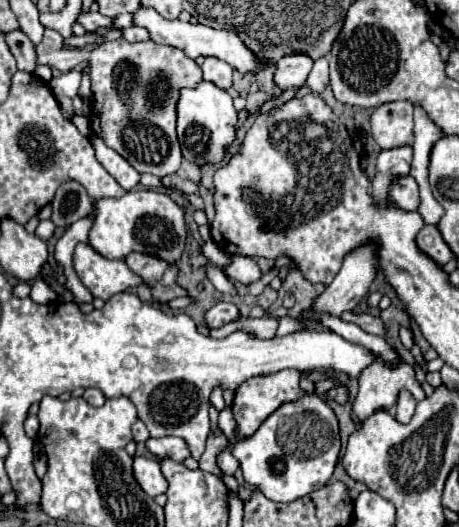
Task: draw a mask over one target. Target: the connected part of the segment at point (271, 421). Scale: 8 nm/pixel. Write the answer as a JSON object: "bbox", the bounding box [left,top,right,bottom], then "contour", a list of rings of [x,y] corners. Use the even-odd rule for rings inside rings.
{"bbox":[218,395,341,503],"contour":[[[305,395],[299,401],[281,405],[263,421],[255,435],[247,439],[237,439],[231,407],[220,411],[218,427],[225,433],[233,457],[241,463],[243,479],[259,489],[267,499],[279,503],[291,503],[311,491],[325,487],[333,475],[341,449],[337,417],[333,409],[317,395]]]}

